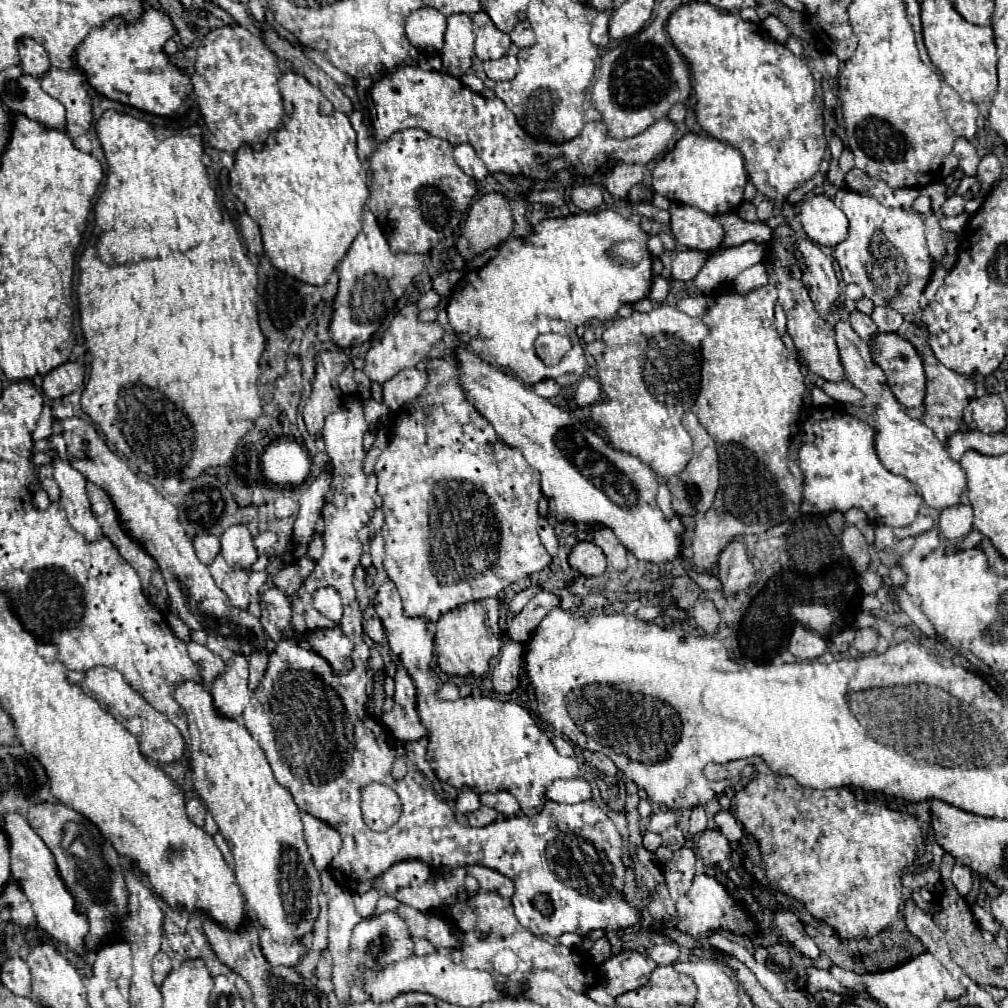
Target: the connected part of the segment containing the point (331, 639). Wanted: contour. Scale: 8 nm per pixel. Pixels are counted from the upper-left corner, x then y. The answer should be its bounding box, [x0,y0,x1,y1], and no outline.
[301,626,351,674]

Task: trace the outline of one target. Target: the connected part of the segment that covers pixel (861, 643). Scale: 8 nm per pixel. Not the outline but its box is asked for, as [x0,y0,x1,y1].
[853,628,879,654]

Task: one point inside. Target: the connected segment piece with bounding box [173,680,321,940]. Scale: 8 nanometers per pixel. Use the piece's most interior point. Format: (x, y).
(261, 825)

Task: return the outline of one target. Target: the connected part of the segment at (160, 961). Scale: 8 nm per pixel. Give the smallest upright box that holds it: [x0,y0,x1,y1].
[153,956,171,986]

